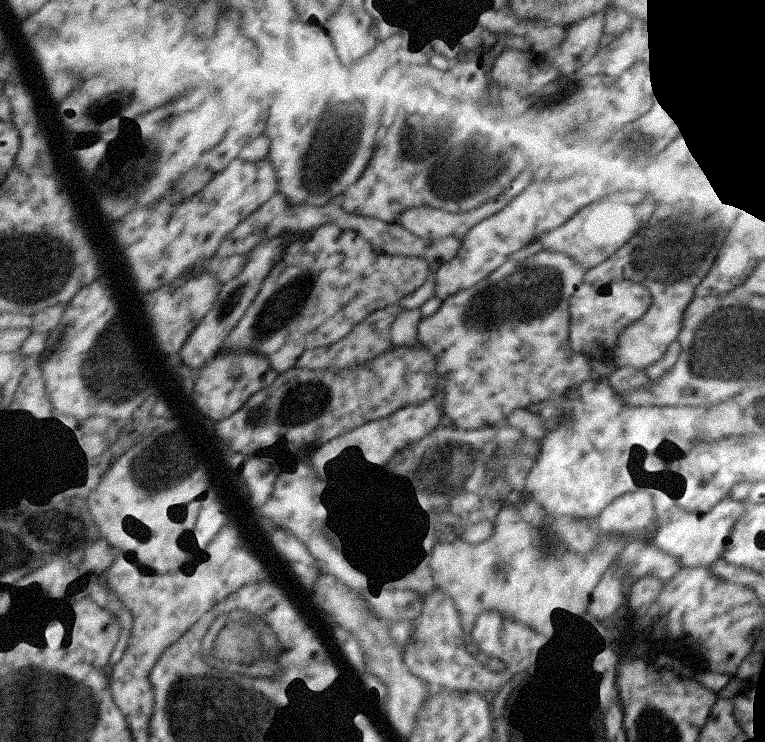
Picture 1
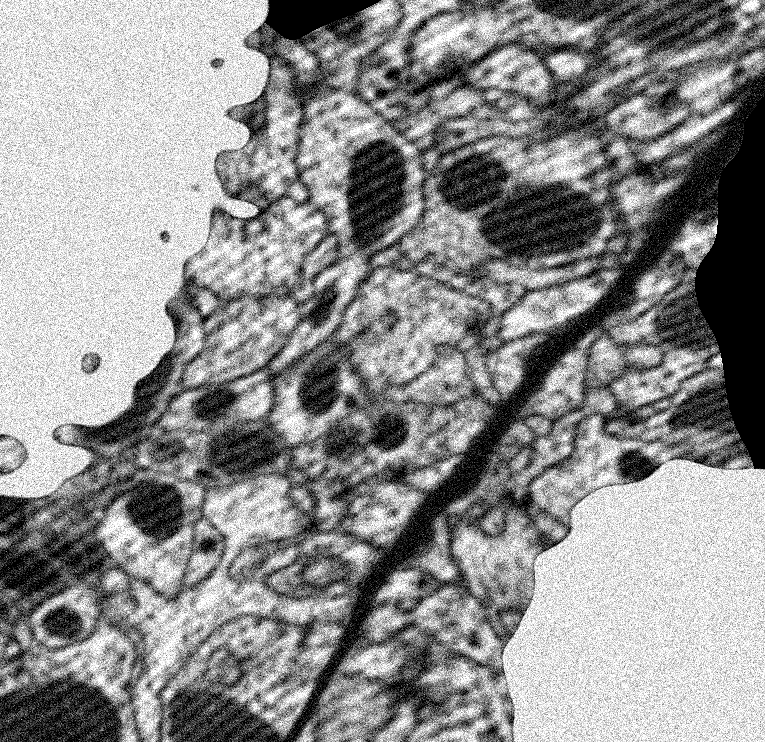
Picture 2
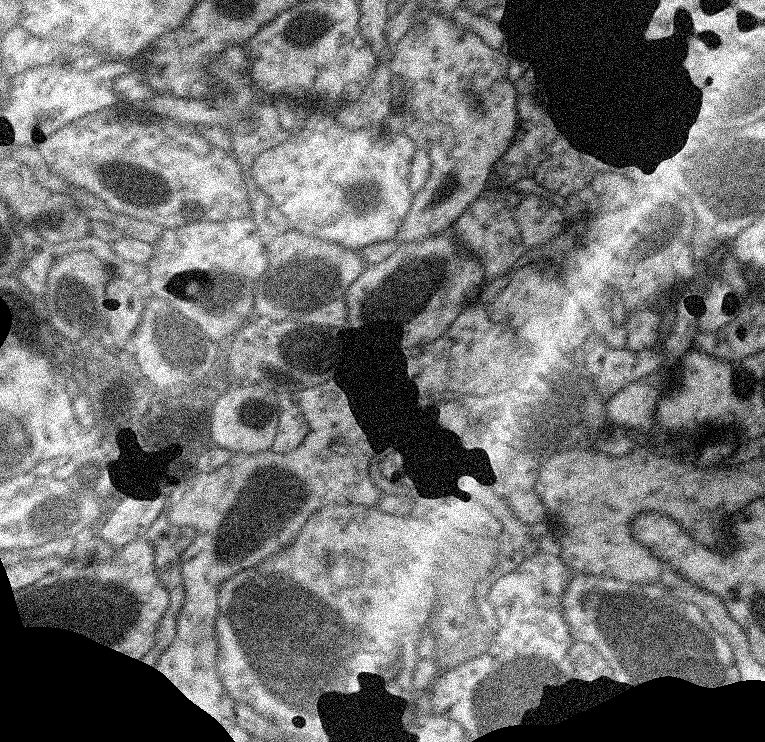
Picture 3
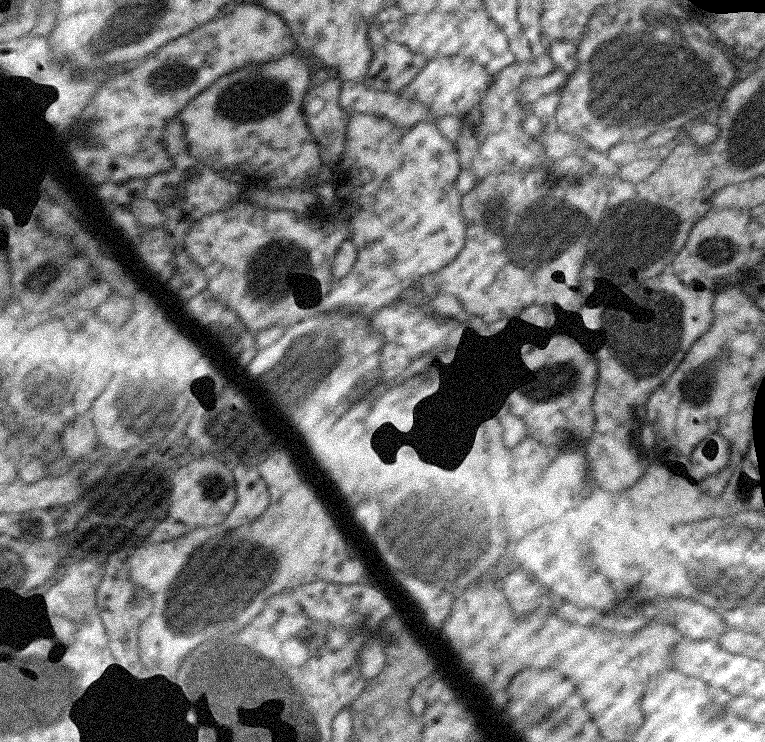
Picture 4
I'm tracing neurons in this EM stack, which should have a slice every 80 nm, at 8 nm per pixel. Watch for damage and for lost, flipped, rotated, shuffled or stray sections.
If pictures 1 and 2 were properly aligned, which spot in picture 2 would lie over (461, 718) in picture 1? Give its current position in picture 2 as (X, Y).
(487, 695)

